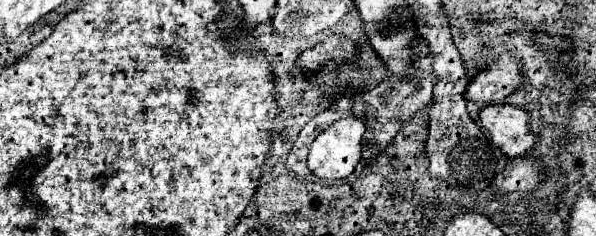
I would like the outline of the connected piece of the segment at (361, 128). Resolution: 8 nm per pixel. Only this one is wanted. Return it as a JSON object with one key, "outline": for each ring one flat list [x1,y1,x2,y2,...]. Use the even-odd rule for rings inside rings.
{"outline":[[349,114,337,120,329,130,325,130,311,145,307,165,311,172,320,178,338,180,352,174,362,158,361,136,365,132,365,114]]}

